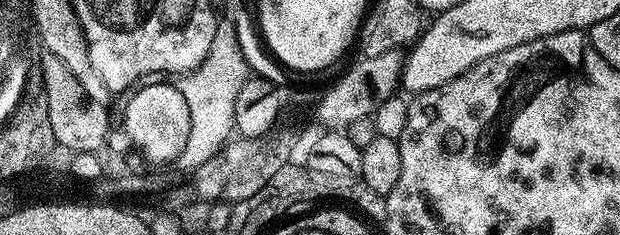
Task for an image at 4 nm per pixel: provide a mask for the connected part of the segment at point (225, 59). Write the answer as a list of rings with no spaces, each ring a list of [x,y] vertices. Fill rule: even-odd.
[[[221,20],[214,31],[214,40],[210,43],[206,59],[202,59],[199,67],[183,74],[178,81],[182,99],[186,99],[186,108],[190,111],[190,139],[186,139],[186,147],[182,147],[182,155],[178,159],[181,170],[195,171],[202,163],[206,163],[206,159],[229,144],[230,138],[236,133],[234,103],[248,76],[250,70],[238,47],[236,26],[231,20]]]

